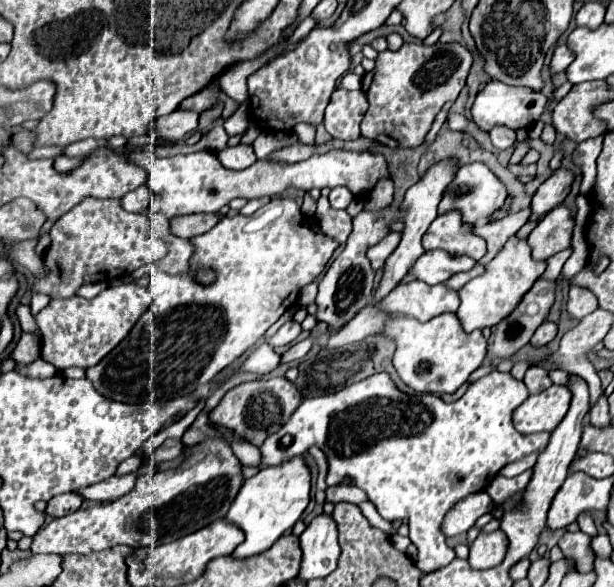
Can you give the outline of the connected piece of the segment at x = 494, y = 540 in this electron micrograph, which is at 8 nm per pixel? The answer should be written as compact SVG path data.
M497 529L493 533L479 533L479 537L471 543L469 549L469 565L473 569L491 569L499 565L505 557L507 535Z

